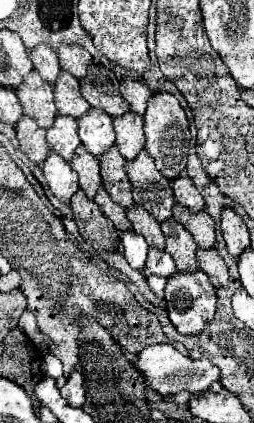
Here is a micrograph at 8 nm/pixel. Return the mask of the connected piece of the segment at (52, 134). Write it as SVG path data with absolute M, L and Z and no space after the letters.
M57 115L51 129L47 129L47 143L51 151L61 155L65 161L71 161L73 151L81 143L77 135L77 121L69 115Z

